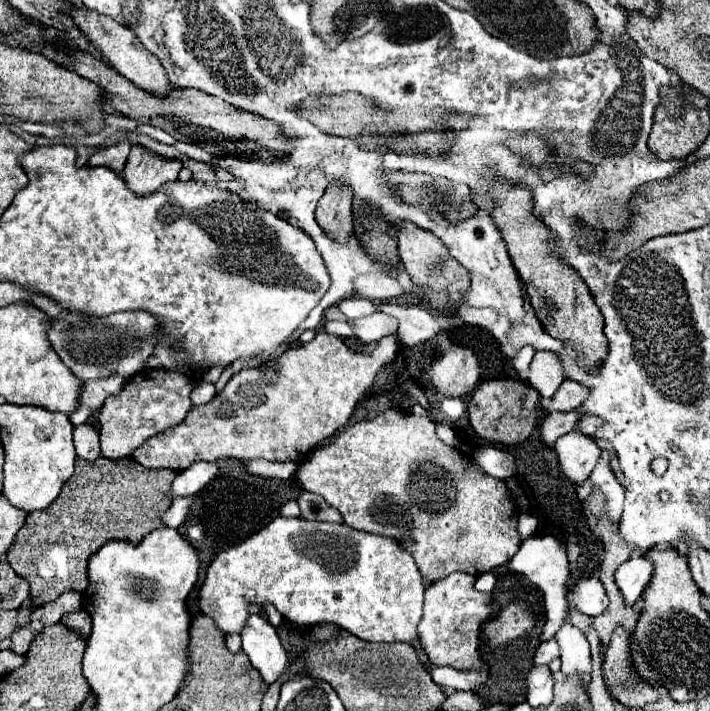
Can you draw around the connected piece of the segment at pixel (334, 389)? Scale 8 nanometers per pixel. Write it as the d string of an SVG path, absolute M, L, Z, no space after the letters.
M318 333L310 343L302 343L298 347L288 349L280 357L262 363L256 369L242 369L236 373L222 393L218 393L208 405L194 407L190 417L168 429L166 433L158 433L158 437L150 437L146 445L140 445L132 457L150 469L172 469L176 473L188 469L194 461L216 461L220 457L232 459L268 459L268 461L292 461L300 463L310 449L314 449L320 441L334 435L338 429L346 425L356 403L364 395L364 391L372 385L378 369L390 363L396 357L402 345L397 336L386 336L378 342L376 351L372 353L354 353L350 351L340 337Z

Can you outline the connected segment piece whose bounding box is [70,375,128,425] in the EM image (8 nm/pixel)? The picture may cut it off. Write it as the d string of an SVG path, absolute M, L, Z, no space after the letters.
M110 375L110 377L98 379L98 381L84 381L84 385L82 385L82 405L78 405L78 409L74 413L70 413L72 425L86 423L96 411L102 409L106 397L120 393L124 389L126 379L128 377Z

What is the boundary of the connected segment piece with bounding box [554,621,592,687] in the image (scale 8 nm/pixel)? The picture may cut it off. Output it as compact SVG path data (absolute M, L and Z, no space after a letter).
M564 623L558 633L554 635L558 647L560 647L560 659L562 659L562 673L564 675L582 675L584 687L590 683L590 671L592 671L592 659L590 659L590 647L588 639L580 629L576 629L572 623Z

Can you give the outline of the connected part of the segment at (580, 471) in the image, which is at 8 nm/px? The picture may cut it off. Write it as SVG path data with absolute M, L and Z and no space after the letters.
M580 431L562 435L554 449L558 453L560 475L572 485L582 485L602 455L602 449L596 445L596 441L582 435Z

